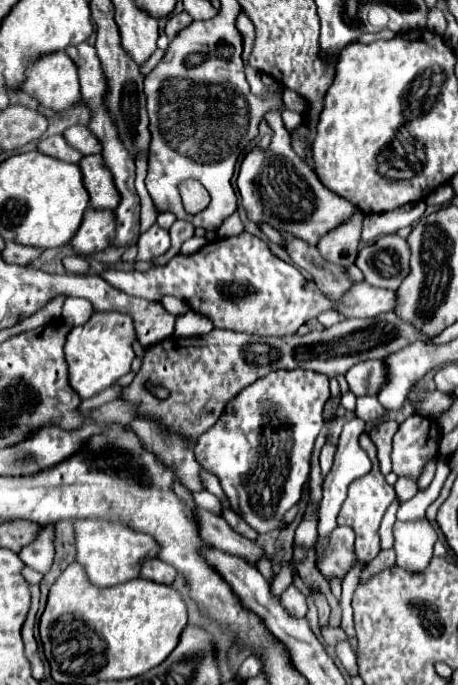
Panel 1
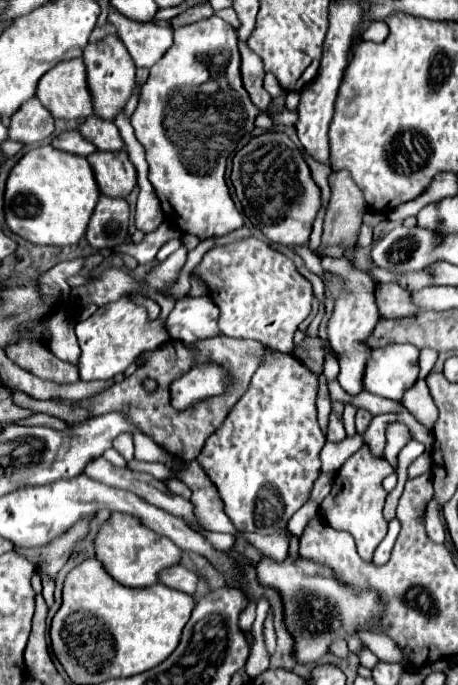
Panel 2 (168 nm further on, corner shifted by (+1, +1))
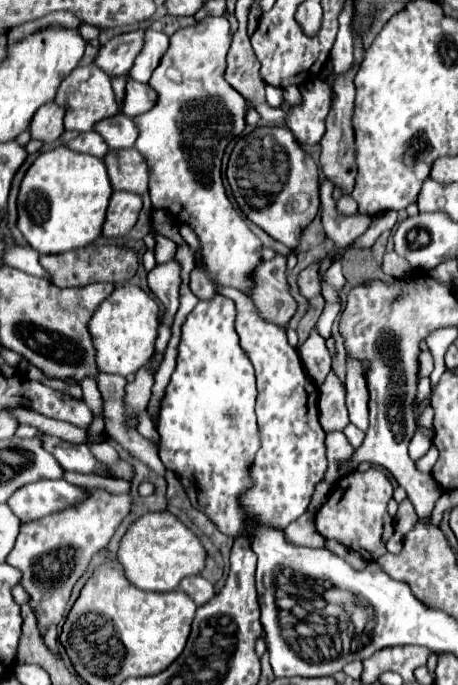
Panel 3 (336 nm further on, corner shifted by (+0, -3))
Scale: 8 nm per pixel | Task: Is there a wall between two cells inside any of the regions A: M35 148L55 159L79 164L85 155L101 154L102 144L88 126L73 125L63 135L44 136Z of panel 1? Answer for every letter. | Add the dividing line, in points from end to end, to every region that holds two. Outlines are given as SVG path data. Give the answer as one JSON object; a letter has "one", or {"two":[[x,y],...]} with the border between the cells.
{"A":{"two":[[63,135],[72,146],[84,155]]}}

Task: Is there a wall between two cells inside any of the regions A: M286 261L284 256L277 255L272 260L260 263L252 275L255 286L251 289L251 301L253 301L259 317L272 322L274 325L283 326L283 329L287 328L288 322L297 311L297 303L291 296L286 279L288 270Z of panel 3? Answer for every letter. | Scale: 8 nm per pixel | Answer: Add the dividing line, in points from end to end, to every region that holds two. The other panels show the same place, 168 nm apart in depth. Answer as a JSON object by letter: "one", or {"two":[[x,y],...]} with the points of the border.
{"A":"one"}

